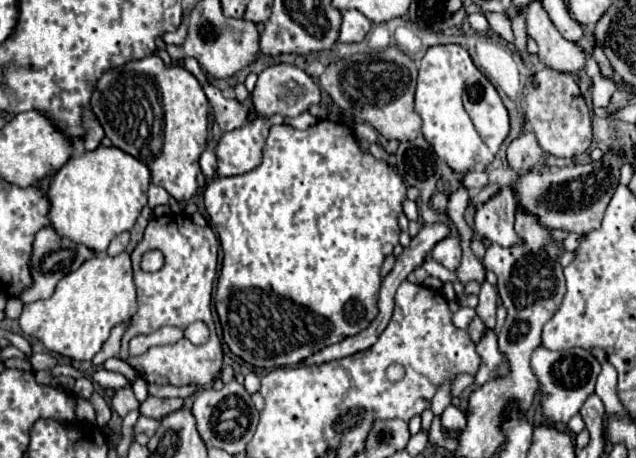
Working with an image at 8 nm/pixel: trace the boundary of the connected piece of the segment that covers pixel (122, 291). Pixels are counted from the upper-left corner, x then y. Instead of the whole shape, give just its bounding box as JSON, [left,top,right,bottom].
[18,254,136,360]

